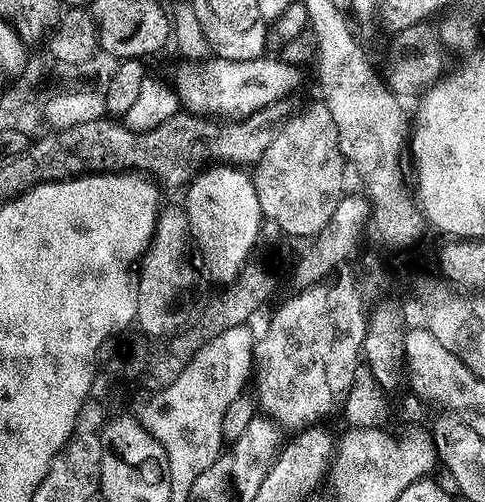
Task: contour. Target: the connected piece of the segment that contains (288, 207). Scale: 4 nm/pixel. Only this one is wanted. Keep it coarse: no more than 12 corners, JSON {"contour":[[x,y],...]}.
{"contour":[[302,109],[255,164],[259,208],[313,239],[346,193],[331,112]]}

